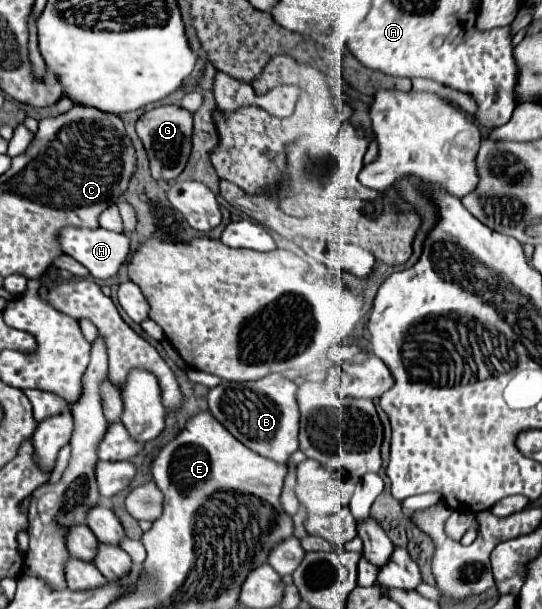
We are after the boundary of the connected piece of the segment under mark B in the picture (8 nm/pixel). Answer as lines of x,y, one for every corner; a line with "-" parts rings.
272,373
248,383
222,381
210,389
208,407
210,413
248,449
280,465
288,465
290,455
298,449
300,413
296,405
296,389
296,383
282,377
280,373

